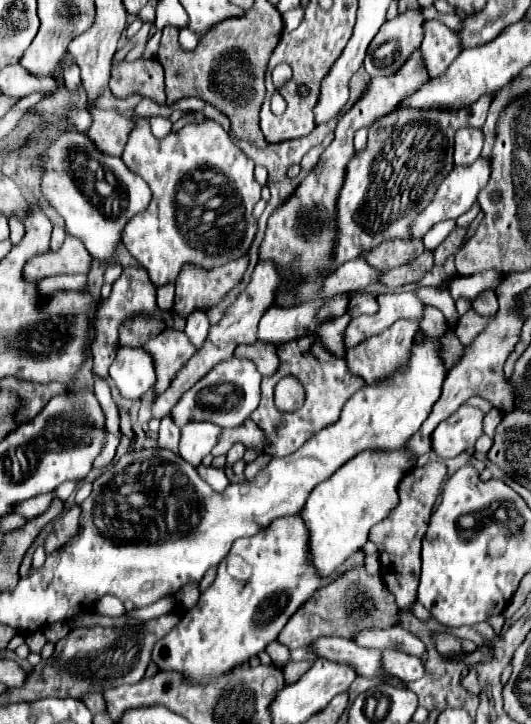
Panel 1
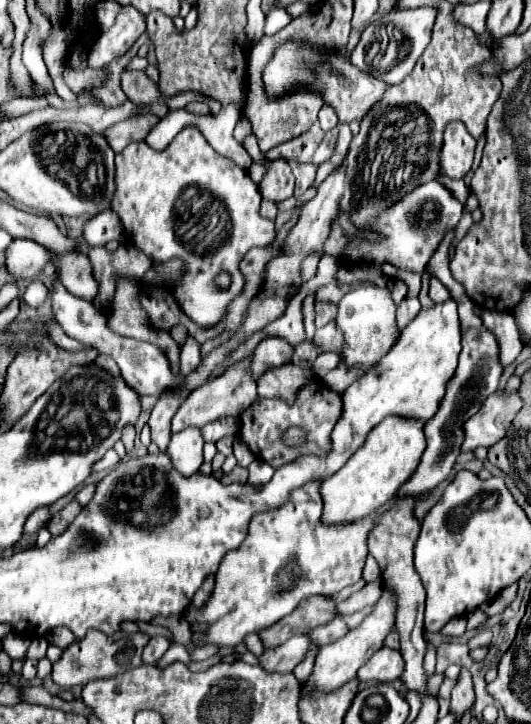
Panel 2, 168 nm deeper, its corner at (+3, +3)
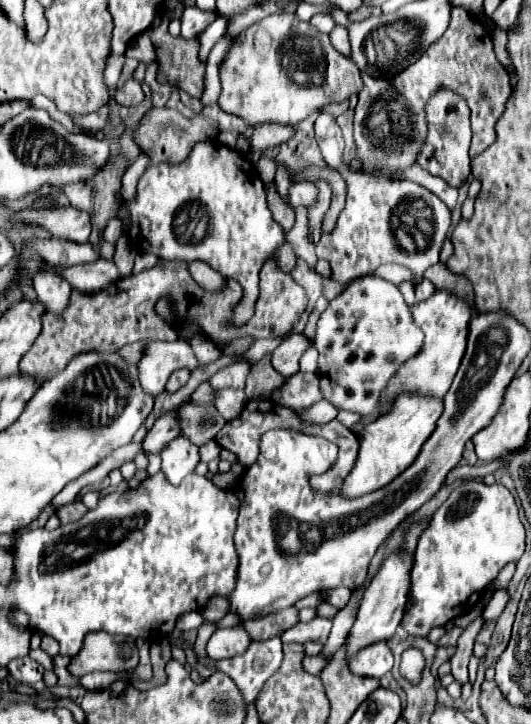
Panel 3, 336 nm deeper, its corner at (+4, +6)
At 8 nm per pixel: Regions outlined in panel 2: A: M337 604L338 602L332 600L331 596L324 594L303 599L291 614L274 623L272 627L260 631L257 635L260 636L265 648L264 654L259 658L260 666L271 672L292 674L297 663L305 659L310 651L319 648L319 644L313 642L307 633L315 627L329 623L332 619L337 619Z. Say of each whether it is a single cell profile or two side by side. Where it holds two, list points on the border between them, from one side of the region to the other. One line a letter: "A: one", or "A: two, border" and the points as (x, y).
A: two, border (306, 634), (293, 635), (277, 646), (265, 649)

